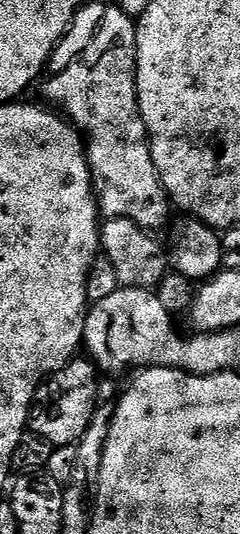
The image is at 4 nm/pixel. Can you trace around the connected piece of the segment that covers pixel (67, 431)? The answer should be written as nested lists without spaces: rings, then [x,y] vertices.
[[[73,357],[62,369],[48,376],[40,384],[35,399],[32,400],[32,409],[28,413],[30,431],[40,439],[52,443],[53,448],[70,447],[80,442],[91,423],[91,417],[98,406],[96,400],[96,375],[98,368],[91,358]]]

